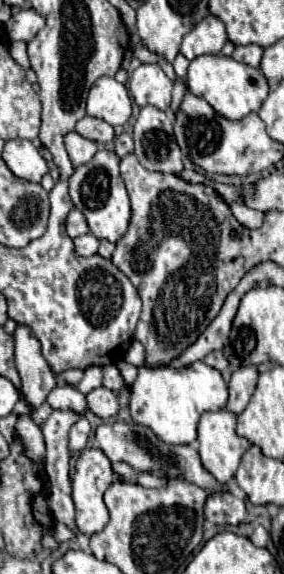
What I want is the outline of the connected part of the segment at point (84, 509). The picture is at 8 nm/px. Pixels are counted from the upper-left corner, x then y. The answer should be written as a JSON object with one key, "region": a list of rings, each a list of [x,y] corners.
{"region":[[[84,448],[76,460],[76,472],[72,478],[72,500],[76,506],[76,526],[80,532],[92,536],[94,532],[100,532],[108,524],[108,508],[104,506],[102,494],[108,490],[110,484],[120,482],[122,478],[112,470],[110,460],[104,456],[98,448]]]}

